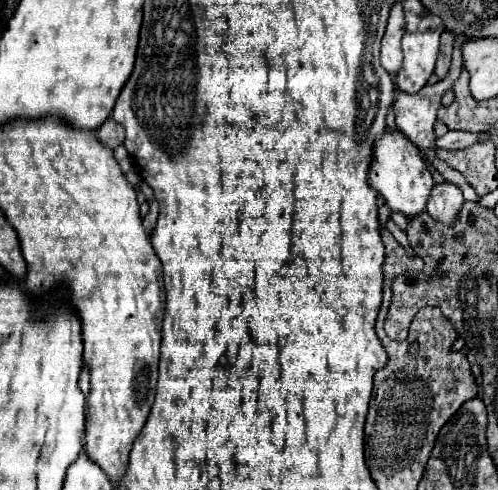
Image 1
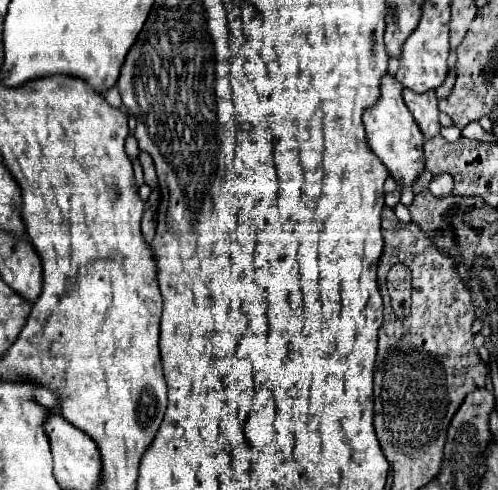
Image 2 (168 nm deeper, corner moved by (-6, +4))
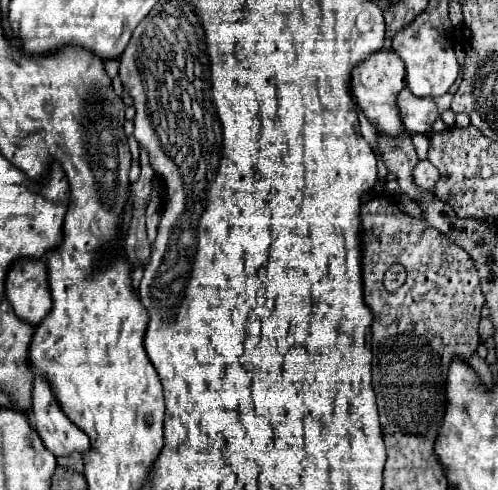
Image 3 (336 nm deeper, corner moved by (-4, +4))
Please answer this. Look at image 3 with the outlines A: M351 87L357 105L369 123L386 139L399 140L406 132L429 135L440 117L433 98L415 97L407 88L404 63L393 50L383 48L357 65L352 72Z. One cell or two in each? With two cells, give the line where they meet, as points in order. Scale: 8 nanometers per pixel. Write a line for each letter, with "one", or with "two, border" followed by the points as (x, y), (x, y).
A: two, border (406, 88), (396, 97), (401, 124), (406, 131)

